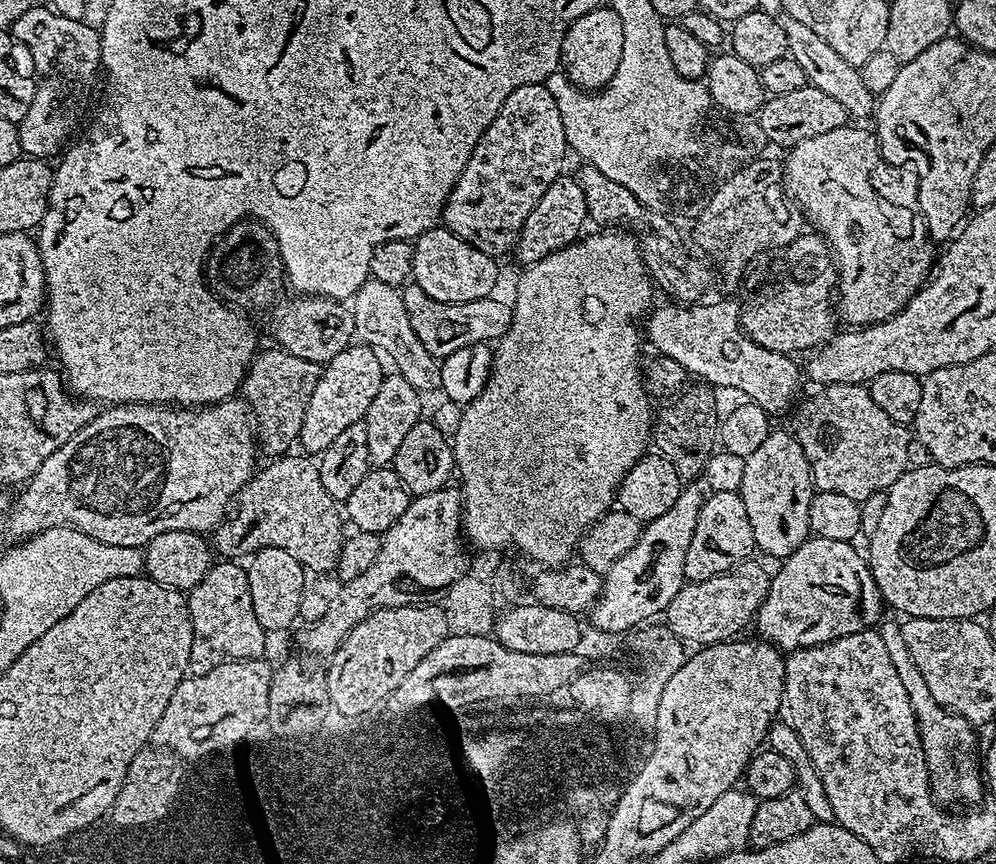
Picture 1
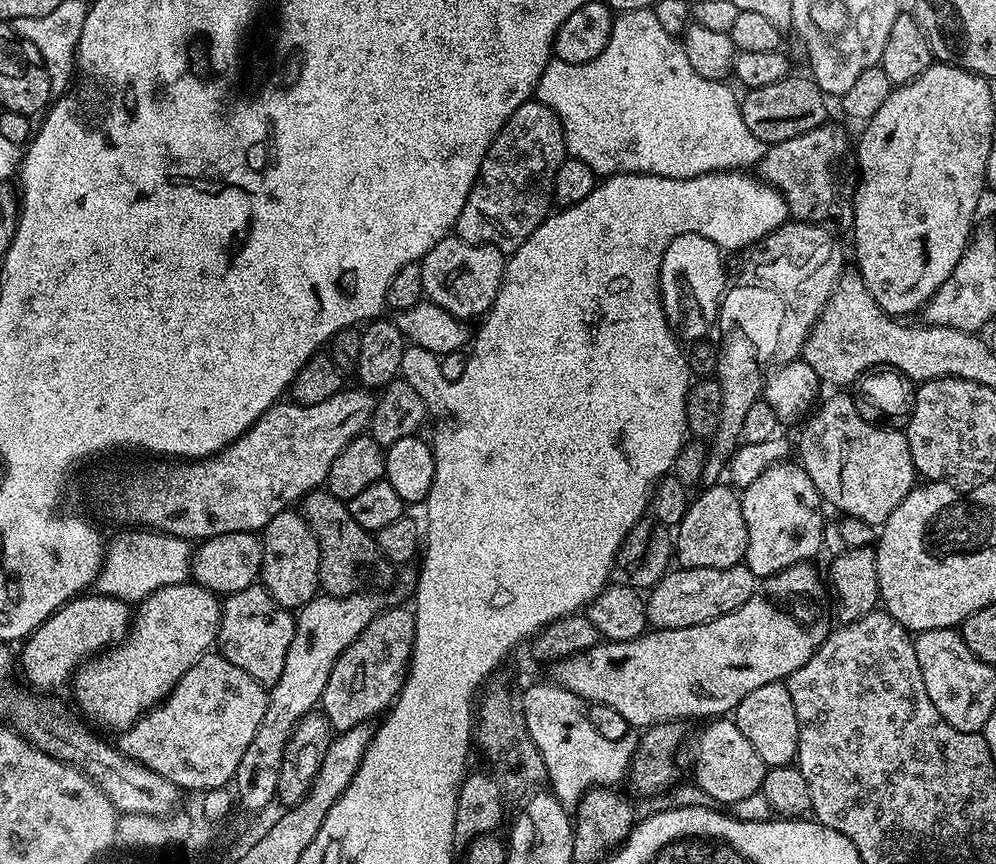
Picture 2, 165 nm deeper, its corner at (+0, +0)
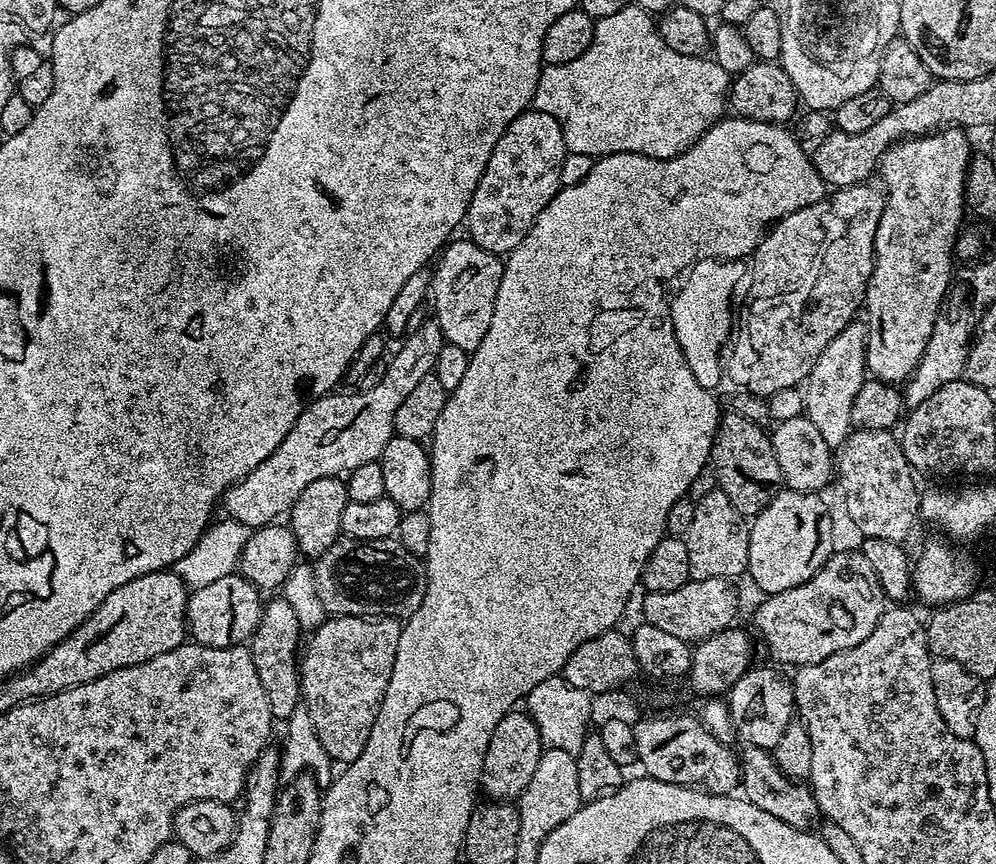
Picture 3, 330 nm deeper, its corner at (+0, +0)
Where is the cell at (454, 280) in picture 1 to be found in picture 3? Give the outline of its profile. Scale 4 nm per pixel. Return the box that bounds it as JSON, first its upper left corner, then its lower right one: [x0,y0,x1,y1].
[430,238,504,354]

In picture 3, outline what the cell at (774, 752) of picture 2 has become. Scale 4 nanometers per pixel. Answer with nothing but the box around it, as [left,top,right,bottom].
[726,667,796,750]

